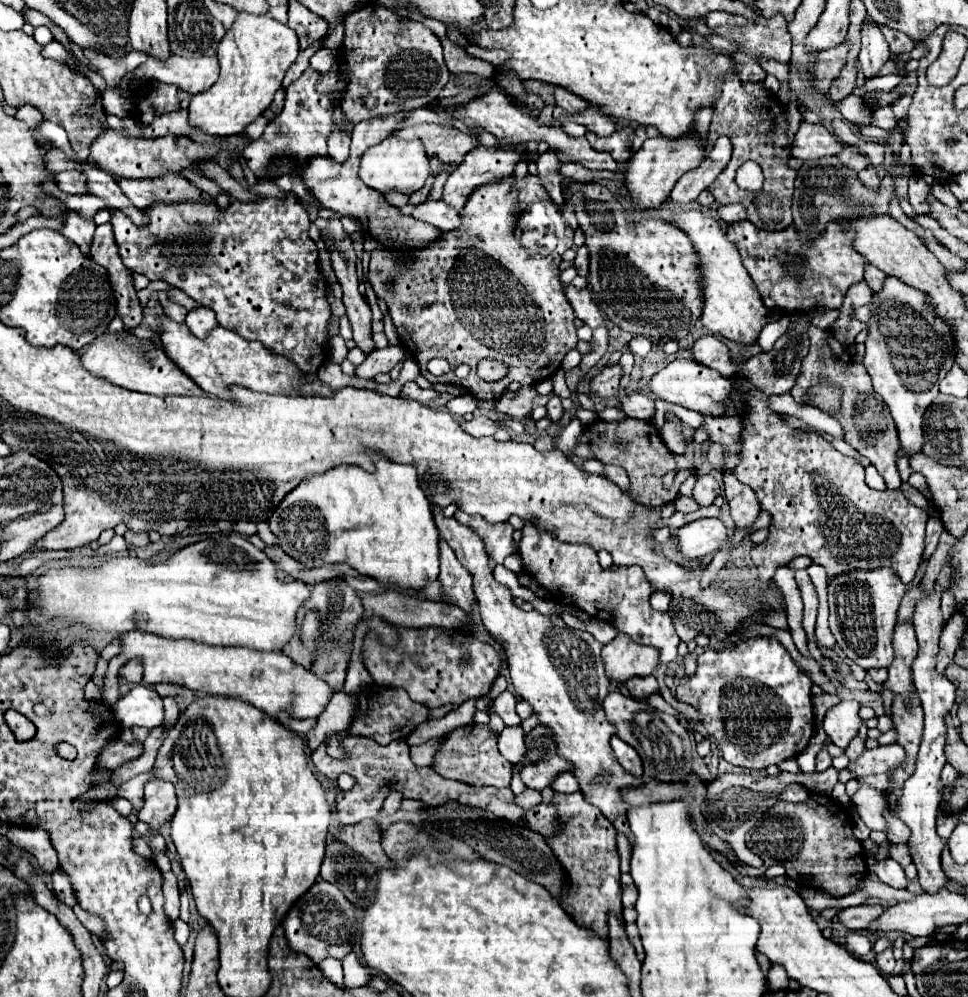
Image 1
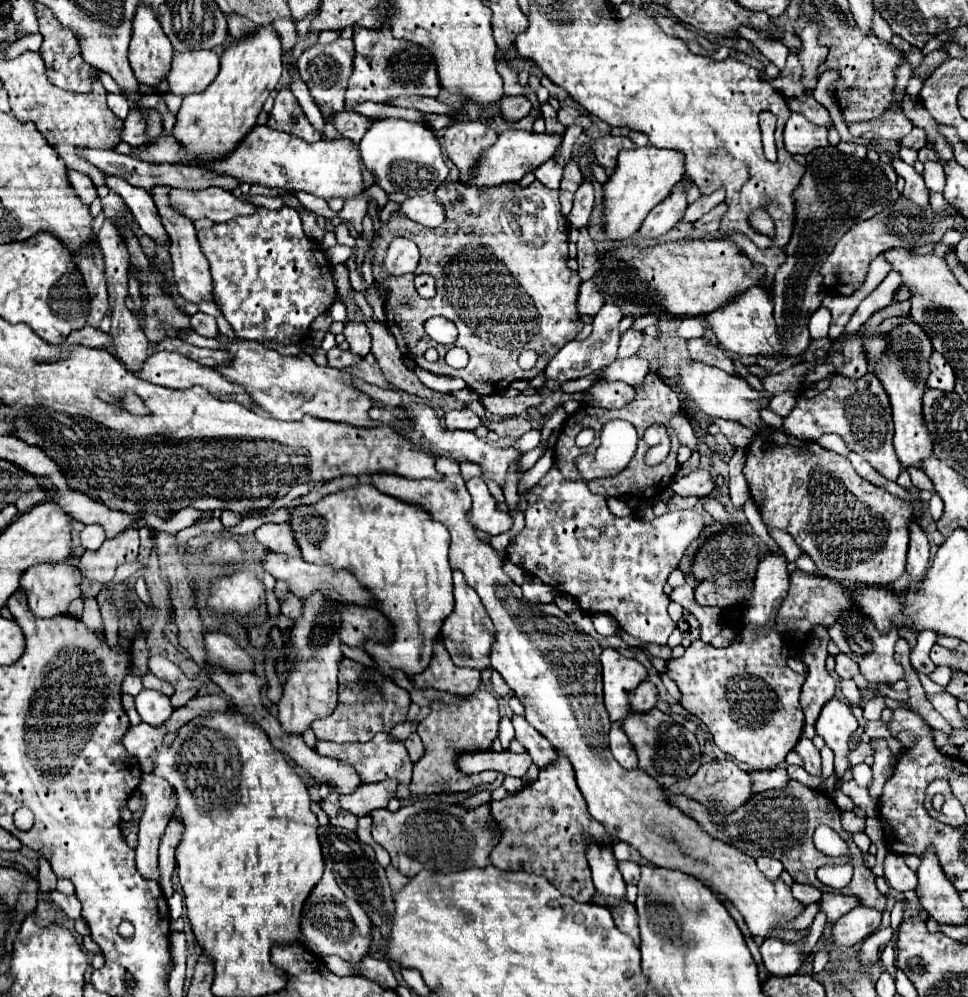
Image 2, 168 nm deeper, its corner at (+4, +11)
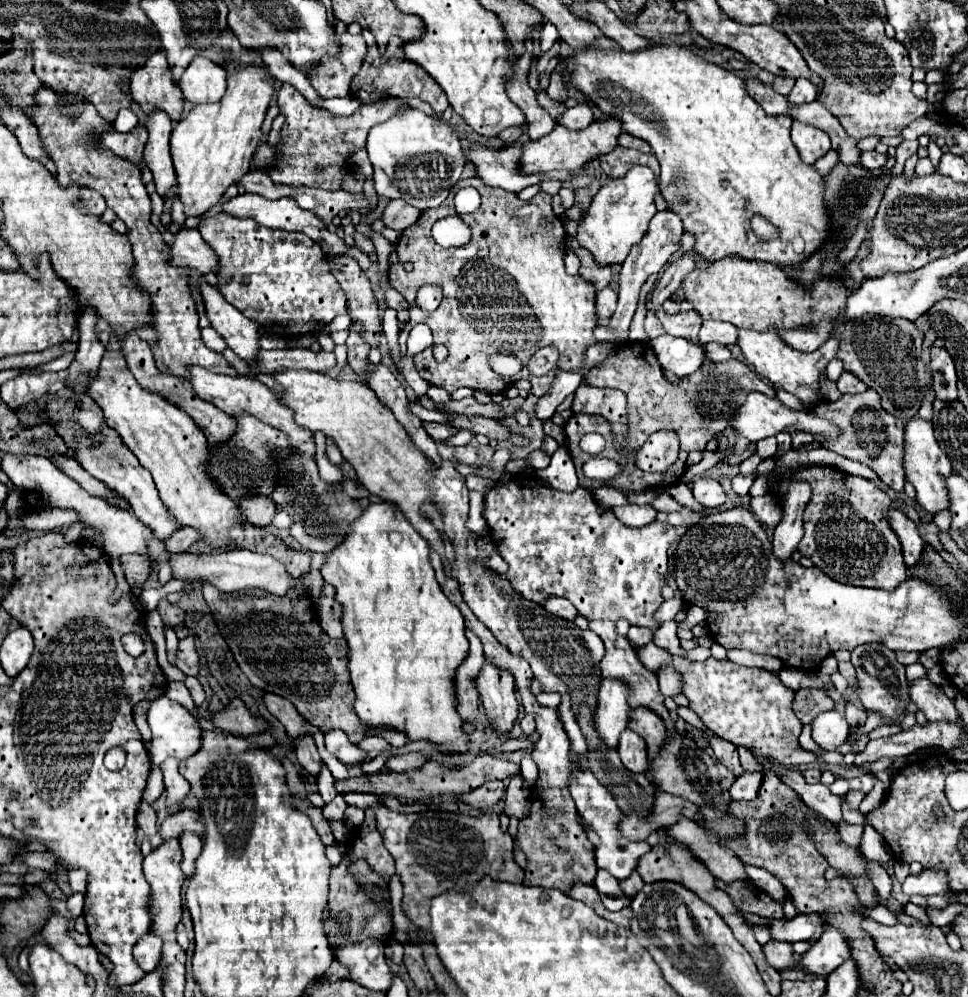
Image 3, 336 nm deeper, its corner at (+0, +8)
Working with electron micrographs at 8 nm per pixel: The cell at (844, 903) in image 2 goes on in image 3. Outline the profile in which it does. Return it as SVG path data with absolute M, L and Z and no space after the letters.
M798 914L792 920L772 920L770 924L772 938L786 942L812 940L818 928L826 928L826 918L822 918L822 914Z

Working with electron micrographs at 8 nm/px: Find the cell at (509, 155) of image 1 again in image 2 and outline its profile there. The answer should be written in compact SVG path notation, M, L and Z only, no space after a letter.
M510 129L506 133L500 133L498 141L484 151L484 155L480 157L480 165L478 171L472 173L474 179L468 179L468 185L476 185L476 187L488 187L488 185L500 185L500 183L508 183L508 181L520 181L526 173L534 171L536 167L540 167L542 163L546 163L548 159L552 159L558 151L562 143L560 135L550 135L550 133L530 133L530 131L518 131L518 129Z

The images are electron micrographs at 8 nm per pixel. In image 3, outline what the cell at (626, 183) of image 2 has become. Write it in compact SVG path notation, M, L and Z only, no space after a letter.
M642 164L632 166L624 178L610 180L598 190L584 220L580 220L576 234L578 244L588 248L598 264L622 264L630 248L642 240L648 230L648 222L658 212L654 204L656 194L660 194L660 182L652 168Z

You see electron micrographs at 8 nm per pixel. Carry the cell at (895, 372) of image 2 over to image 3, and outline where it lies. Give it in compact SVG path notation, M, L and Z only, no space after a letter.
M920 416L906 422L906 428L904 428L904 472L906 472L906 480L916 488L918 504L926 512L936 514L938 510L948 508L948 492L946 492L944 478L952 474L952 464L950 464L948 456L940 450L938 442L934 438L932 422L924 420Z

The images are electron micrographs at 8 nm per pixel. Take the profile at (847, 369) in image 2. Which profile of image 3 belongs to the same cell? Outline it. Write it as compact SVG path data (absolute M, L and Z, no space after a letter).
M842 372L842 376L838 378L838 390L842 394L846 394L846 392L858 394L858 392L866 392L866 388L868 386L858 376L854 376L852 372Z

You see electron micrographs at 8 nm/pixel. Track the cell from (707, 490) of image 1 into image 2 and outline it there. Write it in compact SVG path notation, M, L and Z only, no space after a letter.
M696 469L686 477L674 477L670 489L682 497L708 497L714 491L714 479L708 471Z

